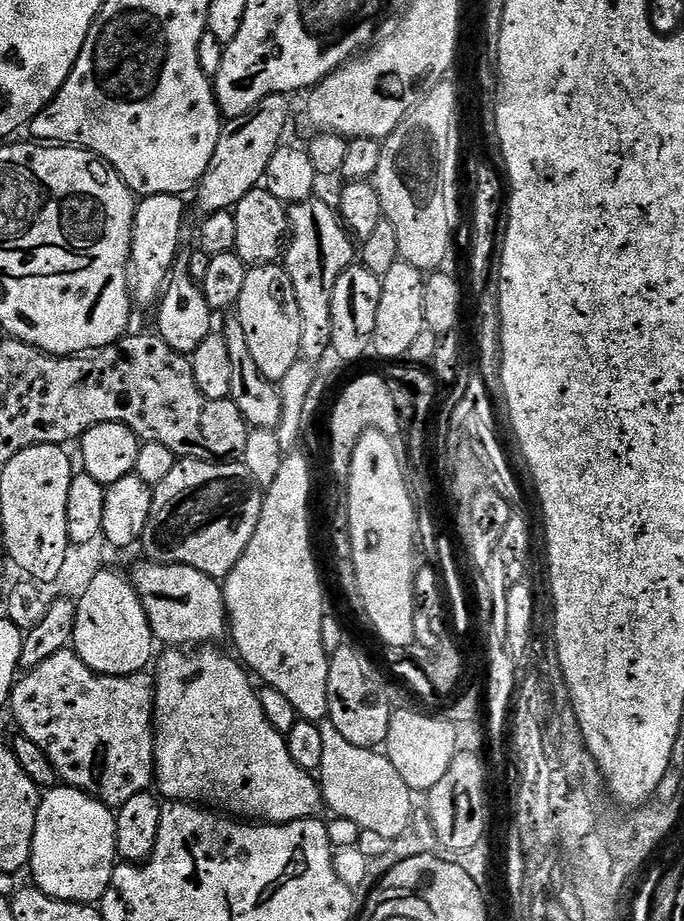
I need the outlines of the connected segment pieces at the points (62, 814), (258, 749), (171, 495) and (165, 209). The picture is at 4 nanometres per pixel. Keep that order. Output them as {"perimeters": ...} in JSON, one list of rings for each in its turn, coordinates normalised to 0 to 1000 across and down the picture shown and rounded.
{"perimeters":[[[[77,853],[58,865],[56,893],[50,895],[45,959],[58,964],[75,977],[95,977],[110,982],[145,983],[161,962],[173,931],[170,927],[170,882],[130,860],[98,853]]],[[[298,701],[291,706],[246,706],[241,712],[227,722],[225,746],[228,748],[228,769],[222,773],[222,789],[228,801],[228,840],[225,844],[227,855],[234,855],[232,863],[241,870],[268,869],[288,875],[303,875],[310,879],[320,879],[327,884],[338,884],[345,888],[355,888],[363,893],[379,893],[382,895],[423,895],[437,890],[453,890],[463,885],[462,882],[471,877],[468,852],[458,839],[442,836],[430,823],[424,823],[421,805],[417,796],[401,793],[395,784],[389,784],[389,775],[383,775],[383,762],[376,744],[368,744],[364,731],[355,720],[338,711],[326,712],[314,708],[314,702]]],[[[265,498],[249,510],[243,523],[227,527],[219,549],[219,562],[208,583],[211,599],[218,609],[231,612],[270,612],[295,619],[295,623],[326,628],[348,615],[348,606],[365,593],[371,575],[377,575],[377,562],[383,558],[386,534],[374,520],[360,510],[355,502],[317,502],[314,499]]],[[[225,211],[212,213],[199,223],[193,246],[193,280],[190,283],[190,312],[200,331],[230,329],[247,305],[269,252],[269,213]]]]}

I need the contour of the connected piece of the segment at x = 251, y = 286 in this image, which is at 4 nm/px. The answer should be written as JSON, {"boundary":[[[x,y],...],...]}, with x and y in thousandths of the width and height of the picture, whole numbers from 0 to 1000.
{"boundary":[[[408,286],[364,290],[342,342],[354,350],[354,359],[360,362],[360,372],[377,402],[399,415],[418,410],[425,398],[442,391],[442,341],[436,341],[436,324],[430,324],[430,306],[424,306],[421,292]]]}

